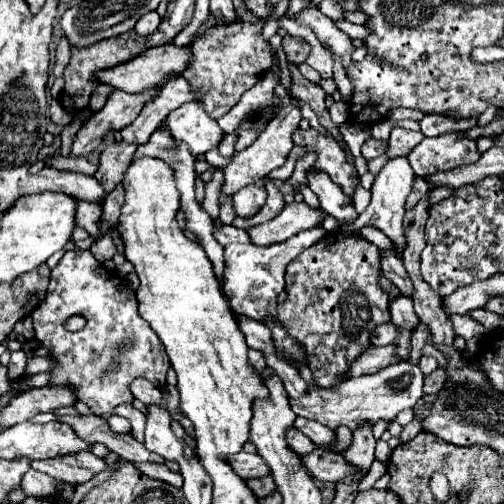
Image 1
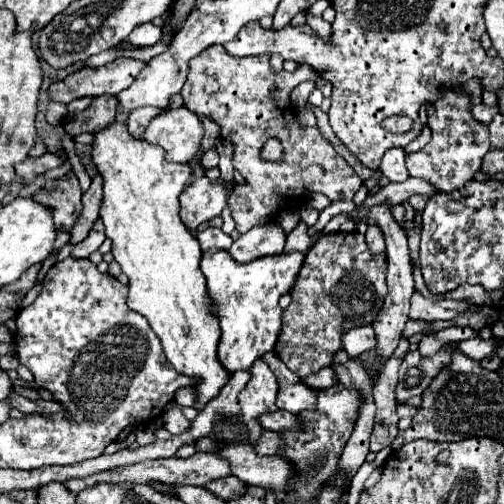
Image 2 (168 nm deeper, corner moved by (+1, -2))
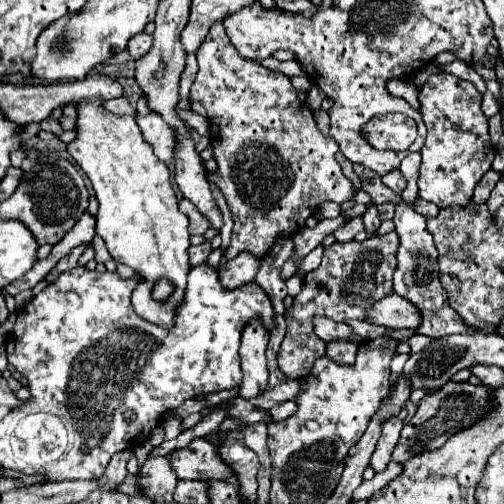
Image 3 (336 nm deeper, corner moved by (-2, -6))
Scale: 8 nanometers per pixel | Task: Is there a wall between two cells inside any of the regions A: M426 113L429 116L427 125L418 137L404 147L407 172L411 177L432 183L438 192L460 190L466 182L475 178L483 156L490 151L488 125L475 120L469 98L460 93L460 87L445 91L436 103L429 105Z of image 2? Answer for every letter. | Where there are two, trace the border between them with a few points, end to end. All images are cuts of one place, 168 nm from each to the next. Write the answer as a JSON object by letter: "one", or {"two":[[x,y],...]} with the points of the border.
{"A":{"two":[[427,123],[431,132],[429,140],[419,150],[406,154]]}}

